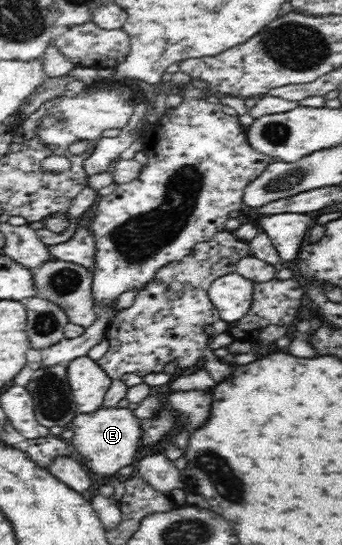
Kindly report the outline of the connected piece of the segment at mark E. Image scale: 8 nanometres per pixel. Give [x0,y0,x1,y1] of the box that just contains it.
[68,406,142,477]

